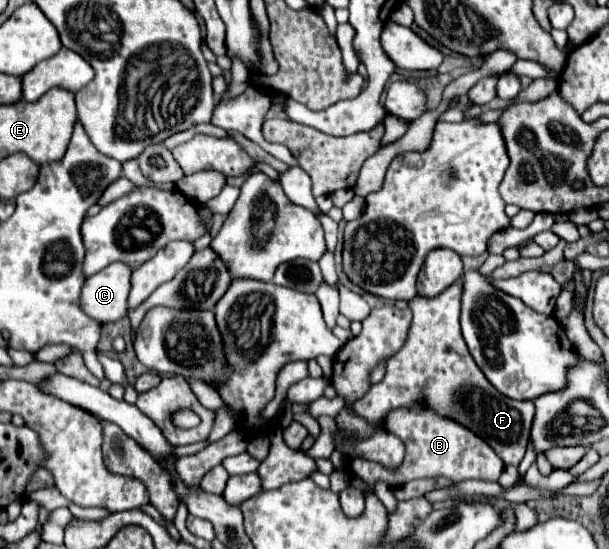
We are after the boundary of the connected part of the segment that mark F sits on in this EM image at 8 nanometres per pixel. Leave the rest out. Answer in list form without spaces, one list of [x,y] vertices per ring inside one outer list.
[[[460,277],[446,291],[436,297],[414,297],[408,305],[412,309],[412,325],[408,331],[408,339],[402,349],[392,355],[386,363],[386,375],[380,383],[372,385],[368,393],[352,403],[352,411],[366,419],[376,431],[366,441],[350,441],[342,429],[336,433],[336,451],[346,457],[360,457],[368,461],[376,461],[388,469],[394,469],[404,459],[404,443],[400,437],[388,433],[384,429],[384,417],[402,407],[412,407],[416,403],[428,403],[440,417],[448,417],[472,433],[480,435],[504,461],[504,465],[514,465],[522,461],[528,447],[528,431],[532,427],[534,403],[516,403],[514,399],[504,399],[486,379],[484,373],[476,367],[472,355],[460,333],[460,297],[462,297]]]

